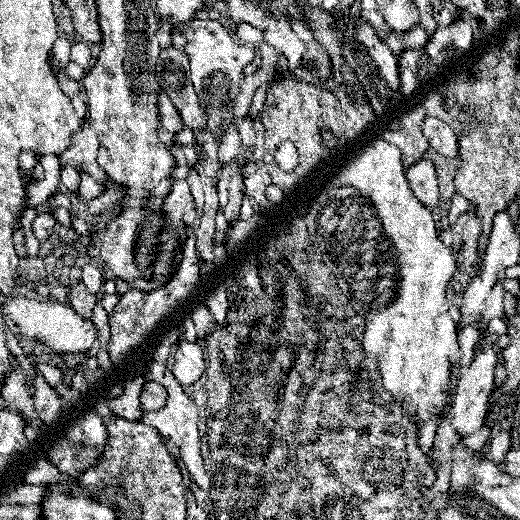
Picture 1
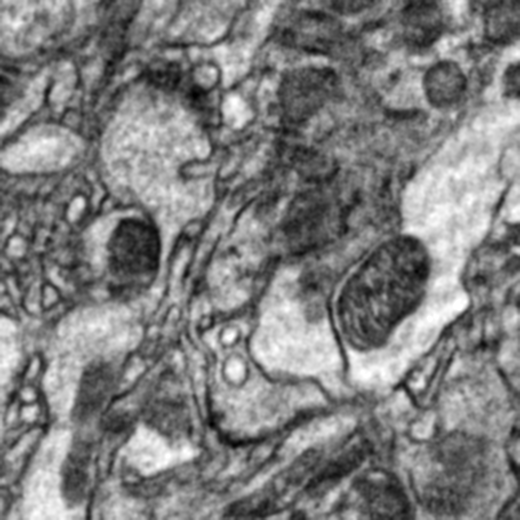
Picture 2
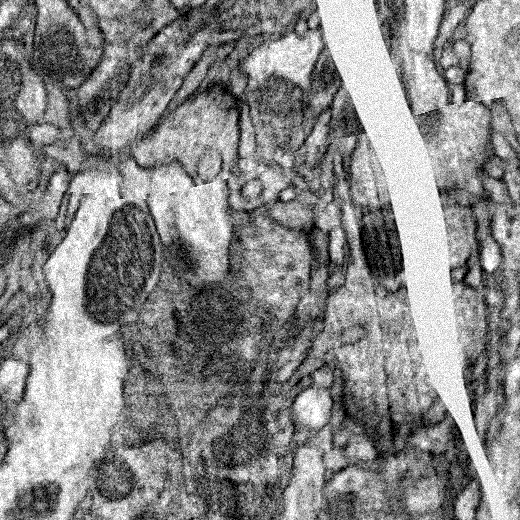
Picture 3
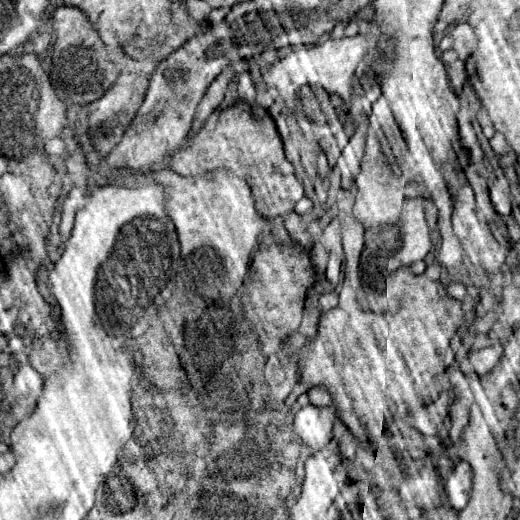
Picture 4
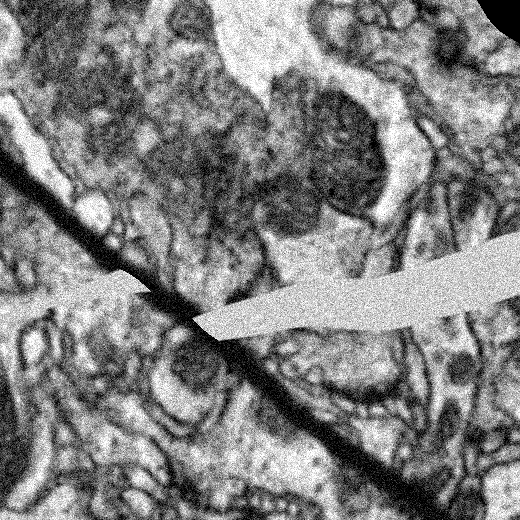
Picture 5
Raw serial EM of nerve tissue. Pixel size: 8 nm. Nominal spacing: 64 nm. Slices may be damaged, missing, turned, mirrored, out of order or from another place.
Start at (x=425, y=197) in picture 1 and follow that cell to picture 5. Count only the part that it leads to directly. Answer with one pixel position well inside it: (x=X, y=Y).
(x=438, y=137)

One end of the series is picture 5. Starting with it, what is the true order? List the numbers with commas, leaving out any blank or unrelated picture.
5, 4, 3, 2, 1

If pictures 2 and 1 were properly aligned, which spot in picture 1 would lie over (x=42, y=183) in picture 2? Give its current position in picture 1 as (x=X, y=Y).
(x=52, y=294)

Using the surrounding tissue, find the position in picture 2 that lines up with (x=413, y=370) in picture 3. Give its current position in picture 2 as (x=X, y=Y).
(x=137, y=121)

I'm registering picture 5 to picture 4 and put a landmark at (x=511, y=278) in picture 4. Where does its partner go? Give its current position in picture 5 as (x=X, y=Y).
(x=73, y=447)

